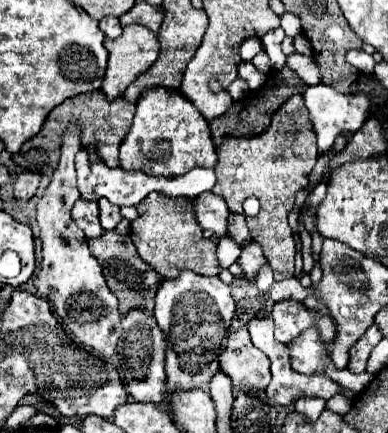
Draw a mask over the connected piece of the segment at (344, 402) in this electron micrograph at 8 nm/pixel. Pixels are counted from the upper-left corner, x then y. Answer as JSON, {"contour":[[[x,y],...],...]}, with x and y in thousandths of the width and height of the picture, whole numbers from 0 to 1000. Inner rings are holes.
{"contour":[[[869,905],[858,919],[843,924],[843,942],[848,942],[853,952],[869,952],[869,956],[884,961],[884,956],[899,952],[899,942],[905,942],[905,924],[889,919],[884,905]]]}

